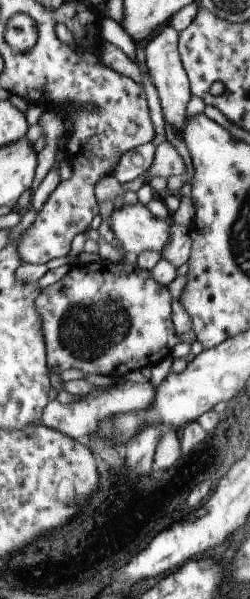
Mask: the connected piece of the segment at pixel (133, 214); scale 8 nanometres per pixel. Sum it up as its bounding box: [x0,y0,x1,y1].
[109,203,170,252]

